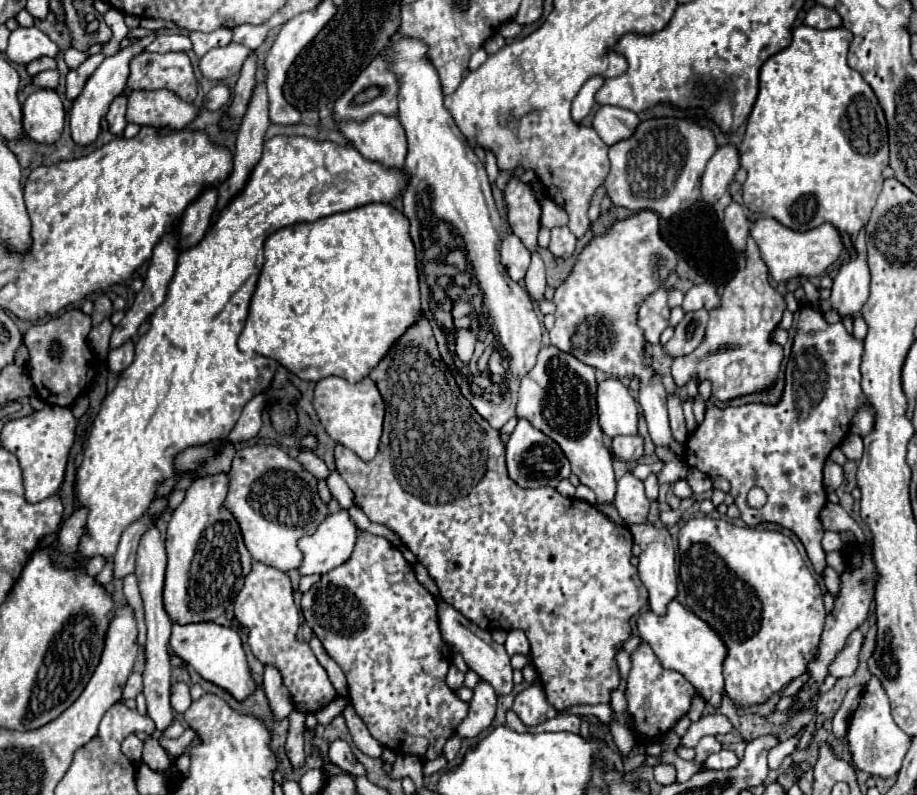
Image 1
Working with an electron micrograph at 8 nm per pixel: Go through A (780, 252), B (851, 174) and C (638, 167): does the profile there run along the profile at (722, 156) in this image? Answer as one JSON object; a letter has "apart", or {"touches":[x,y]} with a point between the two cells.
{"A":"apart","B":{"touches":[739,157]},"C":{"touches":[703,172]}}

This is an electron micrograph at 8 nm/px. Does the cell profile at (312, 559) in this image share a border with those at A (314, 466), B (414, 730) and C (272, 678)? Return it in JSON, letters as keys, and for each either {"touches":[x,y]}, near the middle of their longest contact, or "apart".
{"A":"apart","B":{"touches":[347,559]},"C":"apart"}

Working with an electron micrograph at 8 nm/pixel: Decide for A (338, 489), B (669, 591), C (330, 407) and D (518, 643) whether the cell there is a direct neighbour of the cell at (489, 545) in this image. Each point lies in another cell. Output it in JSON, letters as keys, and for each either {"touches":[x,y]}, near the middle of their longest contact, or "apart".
{"A":{"touches":[347,486]},"B":{"touches":[643,584]},"C":{"touches":[382,427]},"D":{"touches":[526,637]}}

